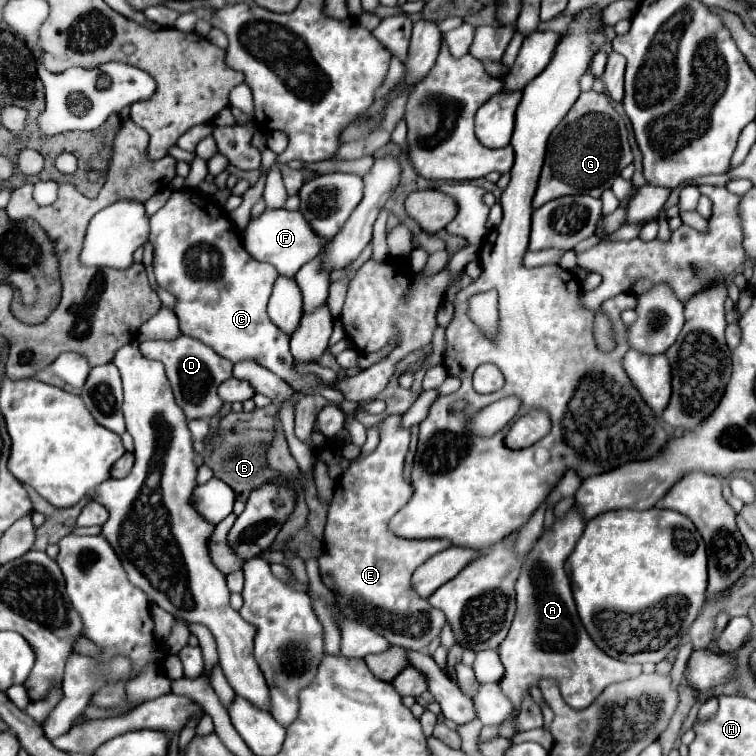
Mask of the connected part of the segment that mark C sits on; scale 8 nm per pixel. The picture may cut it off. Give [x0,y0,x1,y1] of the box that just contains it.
[149,190,345,404]

